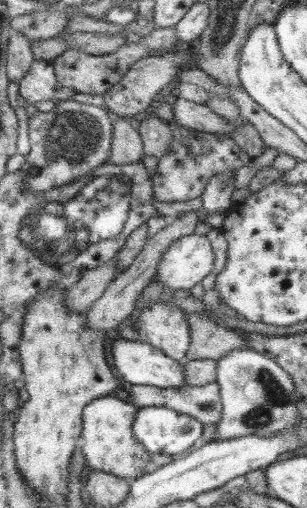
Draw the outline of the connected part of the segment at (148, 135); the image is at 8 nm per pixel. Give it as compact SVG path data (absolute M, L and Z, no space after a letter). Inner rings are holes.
M153 113L139 118L136 121L136 129L143 143L143 156L139 160L141 162L146 156L161 158L172 145L173 126Z

